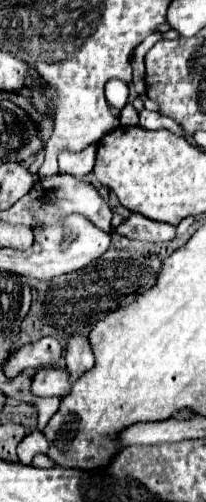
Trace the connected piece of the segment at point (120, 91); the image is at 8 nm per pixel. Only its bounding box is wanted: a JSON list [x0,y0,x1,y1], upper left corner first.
[105,79,127,109]

